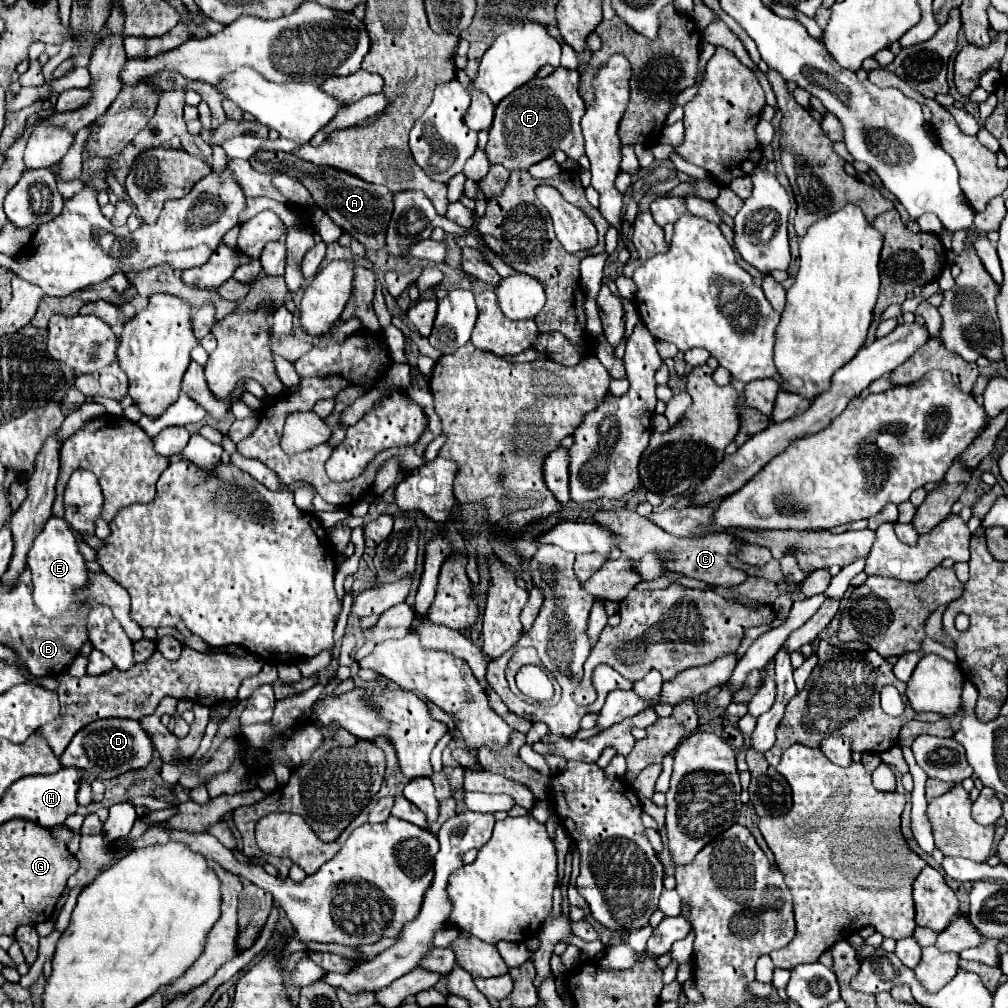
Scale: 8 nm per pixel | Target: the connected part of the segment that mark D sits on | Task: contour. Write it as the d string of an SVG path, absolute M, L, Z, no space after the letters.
M108 718L108 720L96 720L82 730L76 732L76 736L70 740L68 748L60 756L62 766L72 766L90 772L94 778L100 780L114 780L120 774L142 770L152 760L152 740L148 738L148 732L140 728L138 720L128 718Z

